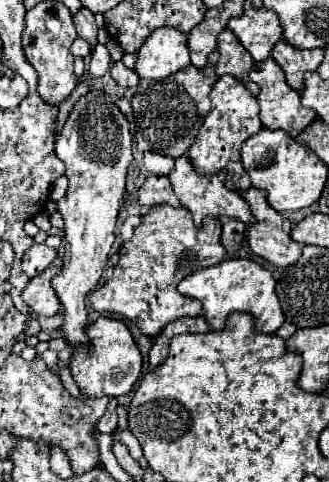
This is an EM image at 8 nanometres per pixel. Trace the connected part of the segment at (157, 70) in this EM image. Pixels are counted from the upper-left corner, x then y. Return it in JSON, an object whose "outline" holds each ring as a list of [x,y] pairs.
{"outline":[[[161,27],[155,29],[145,45],[137,53],[135,73],[141,79],[165,79],[185,65],[189,65],[189,49],[187,39],[181,31]]]}

